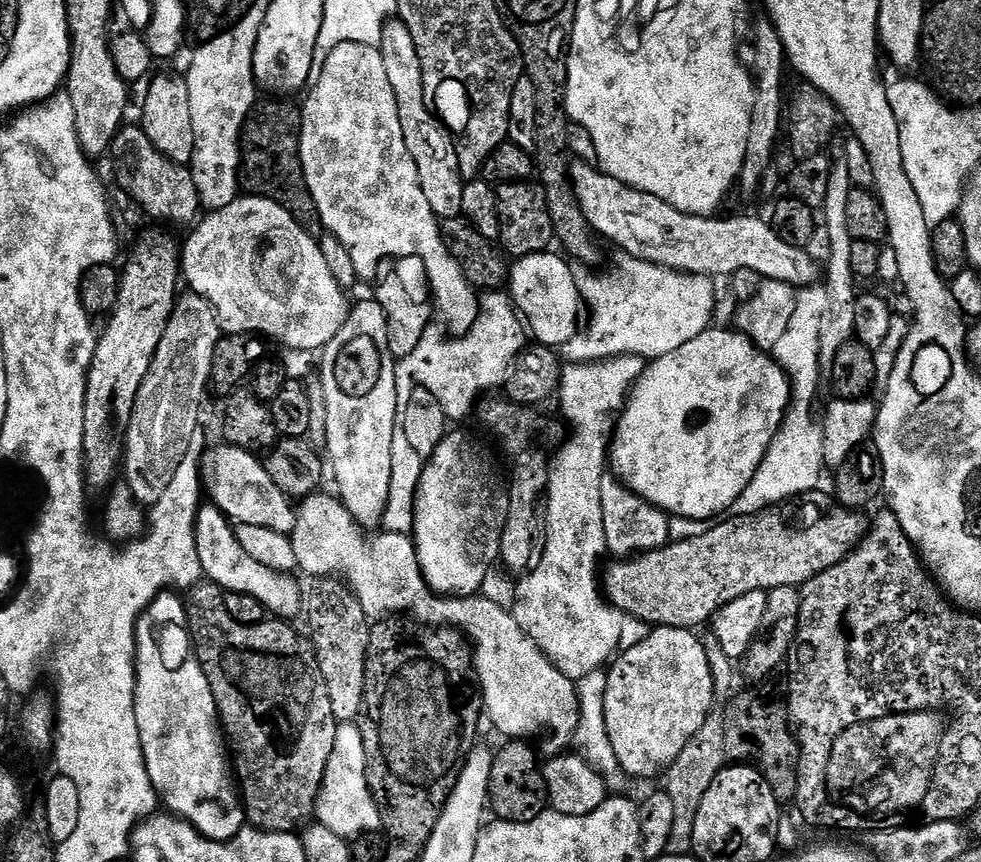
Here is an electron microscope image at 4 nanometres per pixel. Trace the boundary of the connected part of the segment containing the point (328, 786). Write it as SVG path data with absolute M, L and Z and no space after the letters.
M344 722L334 734L334 748L326 762L324 781L316 797L315 819L322 826L334 830L334 834L345 838L360 838L364 832L381 831L378 806L372 801L366 778L366 746L362 742L360 725L356 722Z

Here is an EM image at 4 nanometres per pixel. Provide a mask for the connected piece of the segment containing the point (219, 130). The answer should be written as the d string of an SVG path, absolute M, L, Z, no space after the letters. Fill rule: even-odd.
M253 3L243 16L232 22L234 24L230 28L198 47L192 56L188 72L185 71L184 74L190 95L190 120L194 133L194 152L189 167L200 203L209 211L225 208L240 194L240 141L244 123L258 100L258 85L253 78L253 56L266 8L265 3Z

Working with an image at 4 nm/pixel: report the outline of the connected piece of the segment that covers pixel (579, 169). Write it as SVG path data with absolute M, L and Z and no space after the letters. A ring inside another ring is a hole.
M582 160L571 161L569 179L579 206L594 232L620 245L622 249L634 255L631 257L676 271L693 272L696 275L731 276L740 268L748 267L756 270L763 279L785 281L798 288L807 287L821 279L822 268L816 258L805 247L782 239L767 219L762 220L754 216L732 216L728 219L710 214L682 212L670 206L664 199L638 191L594 164L592 166Z

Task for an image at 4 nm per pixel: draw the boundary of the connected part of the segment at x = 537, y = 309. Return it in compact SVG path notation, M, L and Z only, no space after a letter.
M552 250L543 252L531 252L528 256L519 257L511 265L510 275L507 282L510 289L511 300L515 304L516 310L522 317L523 323L528 323L528 328L532 332L564 332L572 334L577 331L578 323L576 319L582 312L582 293L578 283L577 273L572 273L572 268L560 256L555 256Z

